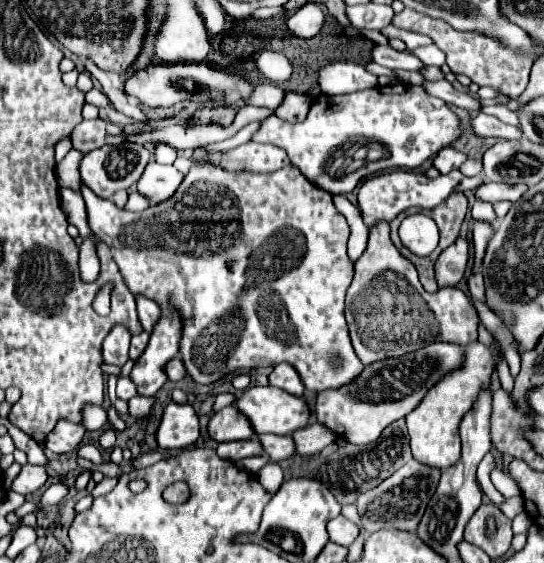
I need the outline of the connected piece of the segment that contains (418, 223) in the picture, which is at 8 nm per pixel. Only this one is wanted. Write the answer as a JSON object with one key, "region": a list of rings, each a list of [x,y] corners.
{"region":[[[411,215],[405,217],[399,227],[401,243],[415,255],[425,257],[433,253],[433,249],[439,243],[439,231],[431,217],[427,215]]]}

